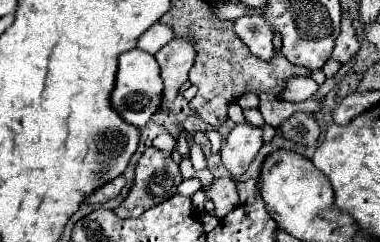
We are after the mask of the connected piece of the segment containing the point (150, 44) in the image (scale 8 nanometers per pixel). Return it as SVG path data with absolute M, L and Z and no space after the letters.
M156 22L154 26L150 26L150 28L138 38L138 48L140 48L140 50L146 50L146 52L150 52L150 54L156 54L156 52L158 52L164 44L168 44L172 38L174 38L174 36L172 36L172 30Z

